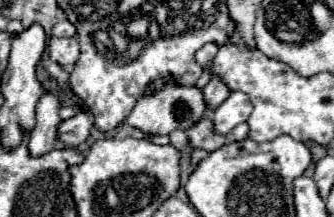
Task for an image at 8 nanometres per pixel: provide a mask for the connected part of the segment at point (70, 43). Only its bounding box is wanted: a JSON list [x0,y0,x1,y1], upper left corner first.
[47,36,79,68]

